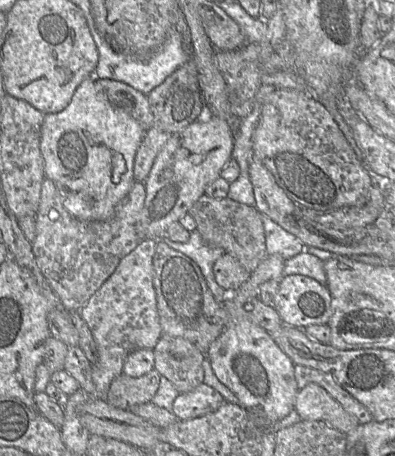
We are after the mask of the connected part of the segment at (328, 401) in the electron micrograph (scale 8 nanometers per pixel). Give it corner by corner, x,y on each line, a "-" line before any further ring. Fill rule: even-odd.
313,382
298,390
294,406
302,420
324,421
346,435
359,425
353,415
346,412
323,387

